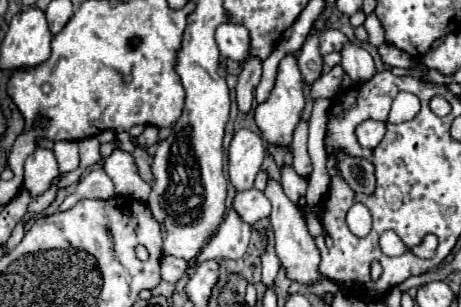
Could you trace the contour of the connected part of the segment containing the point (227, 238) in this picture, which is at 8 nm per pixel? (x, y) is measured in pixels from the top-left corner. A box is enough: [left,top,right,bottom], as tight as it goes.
[188,210,252,276]

